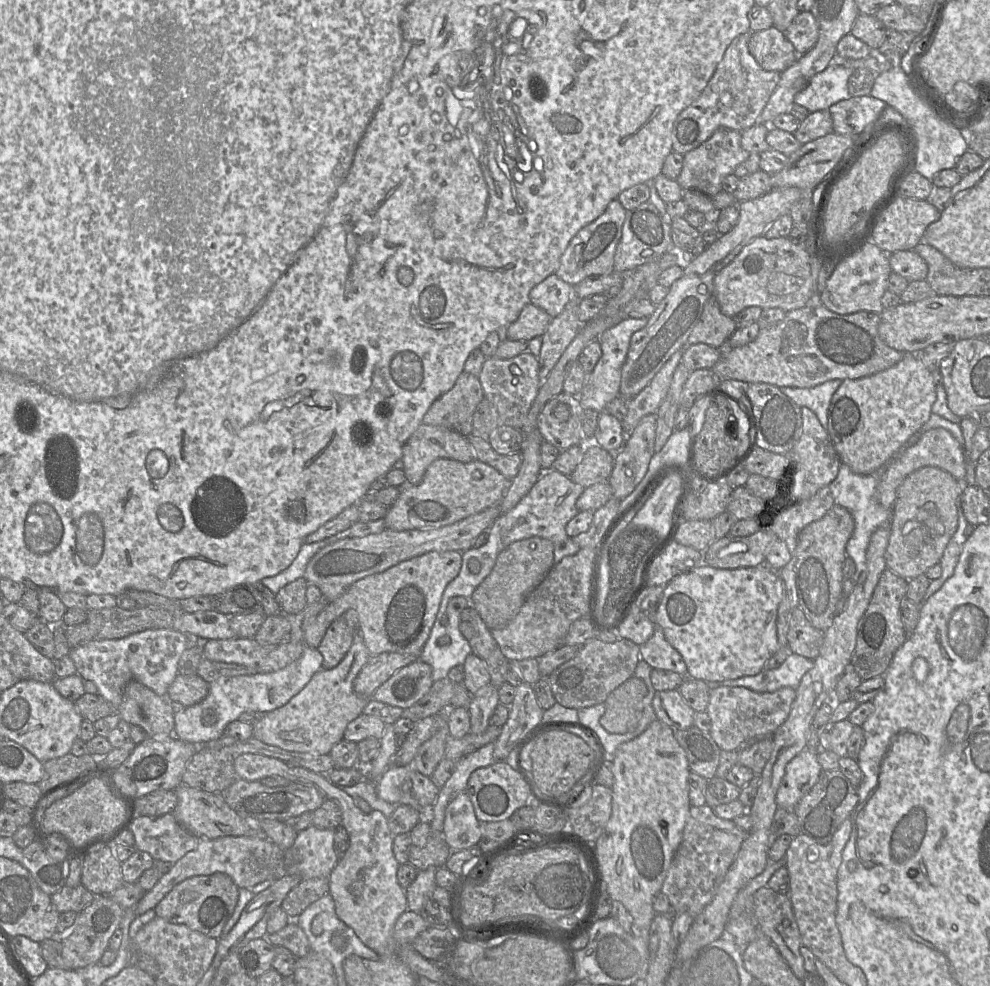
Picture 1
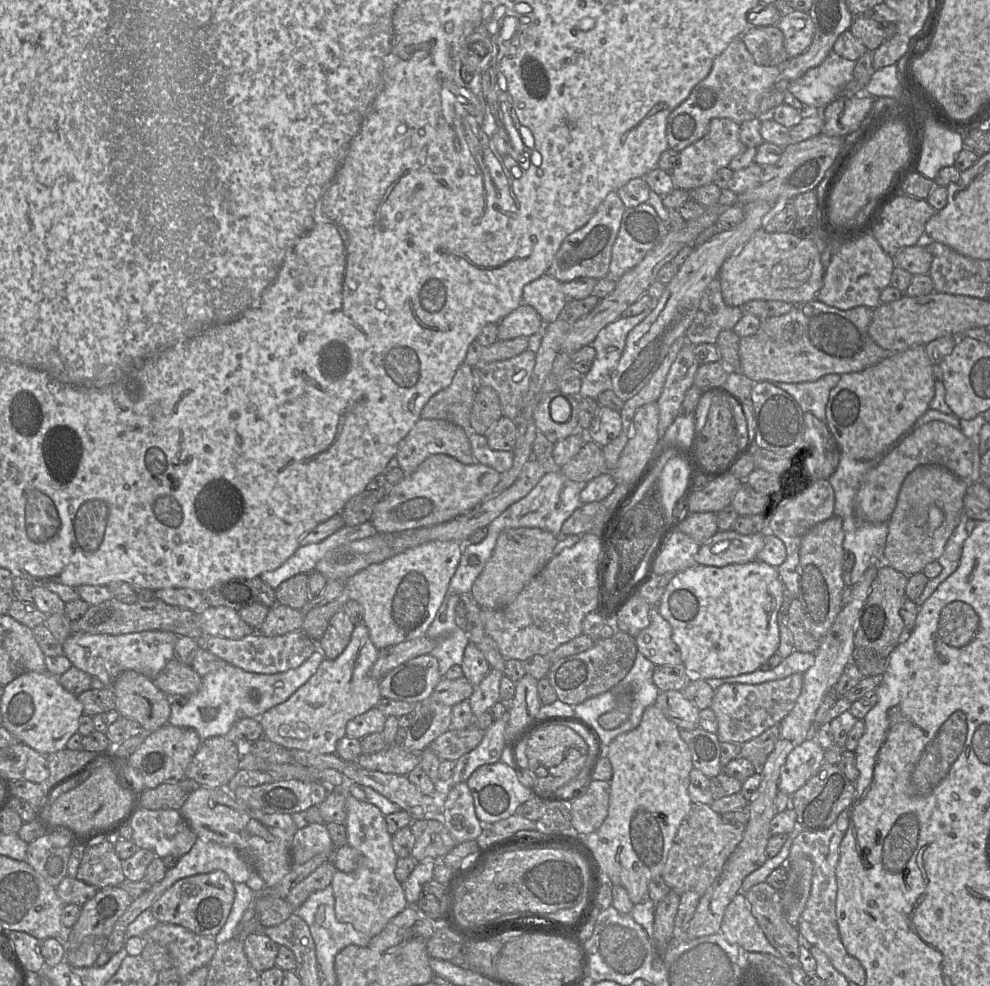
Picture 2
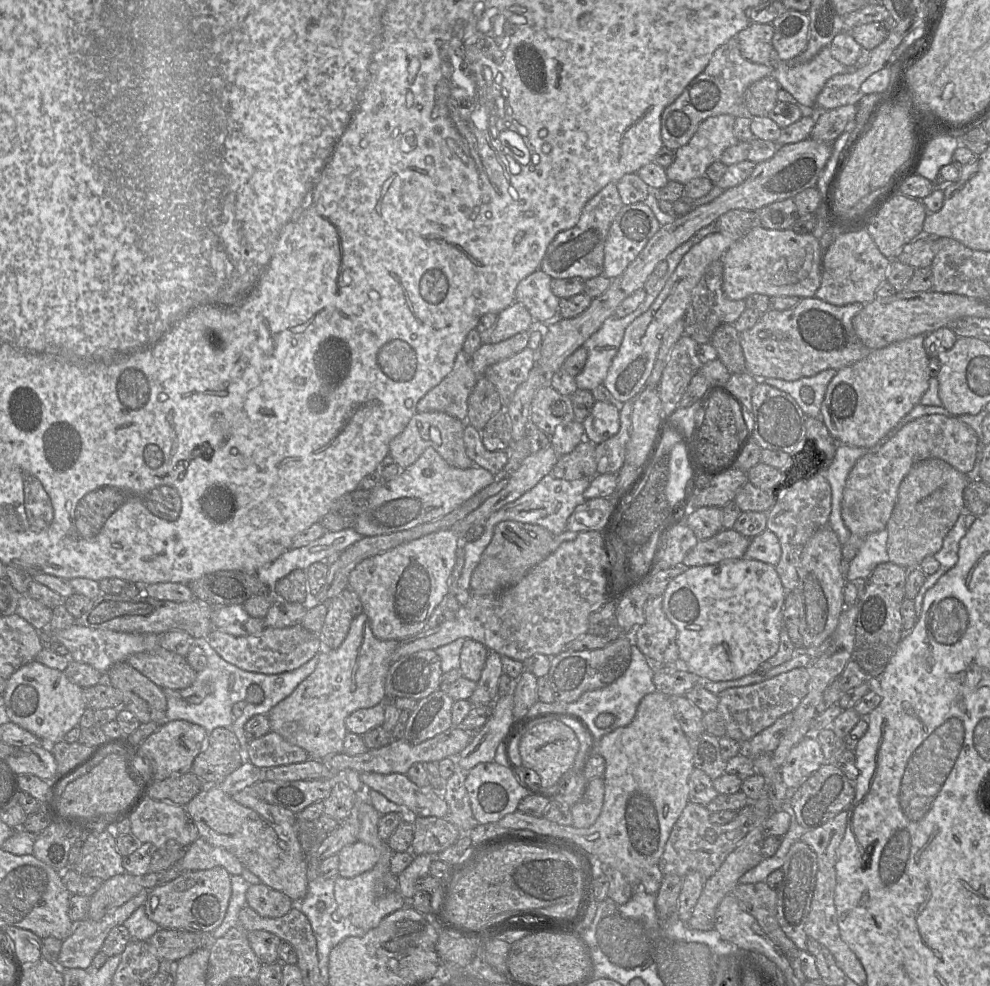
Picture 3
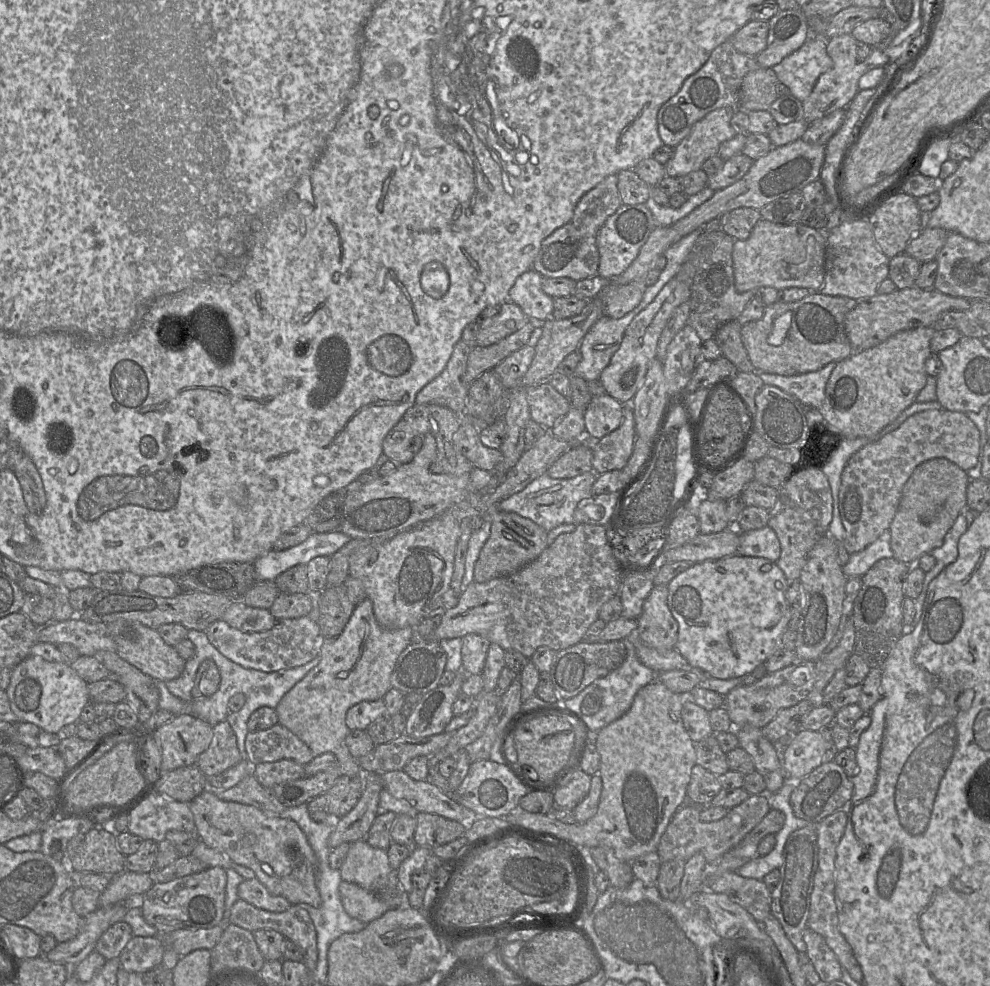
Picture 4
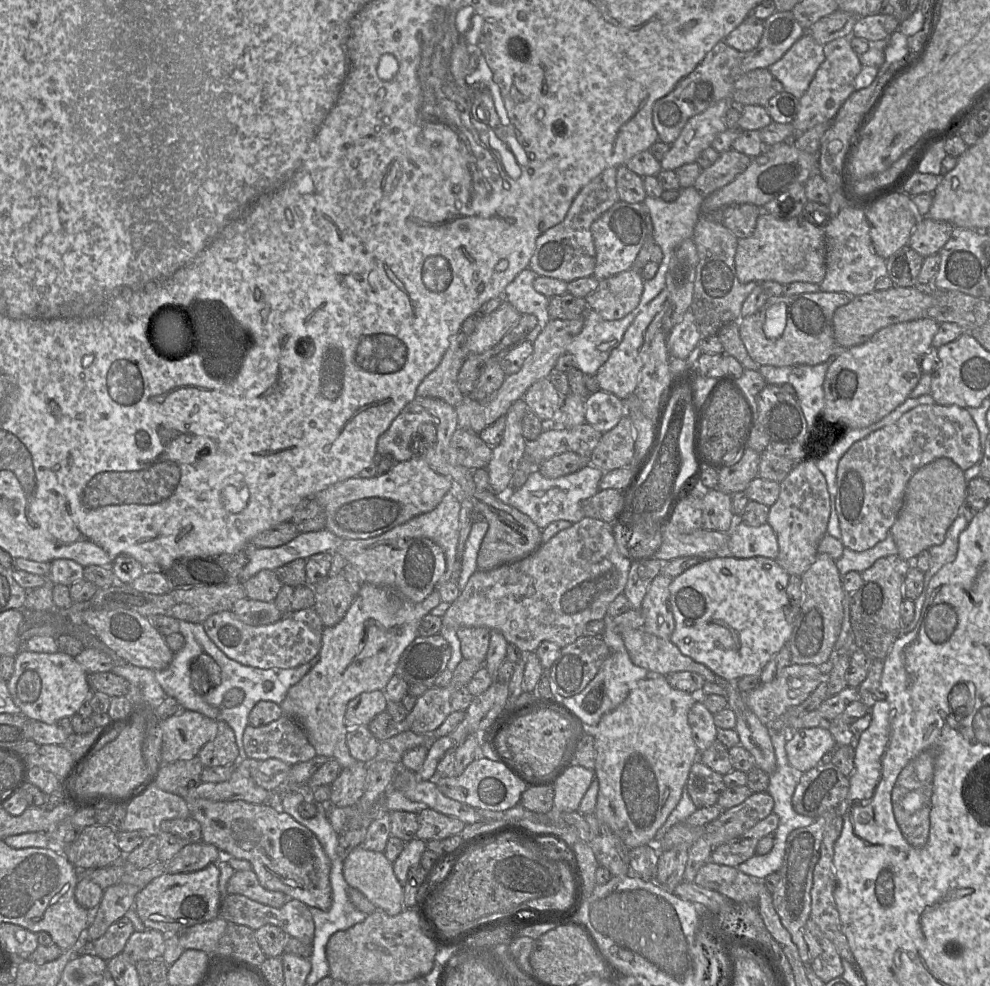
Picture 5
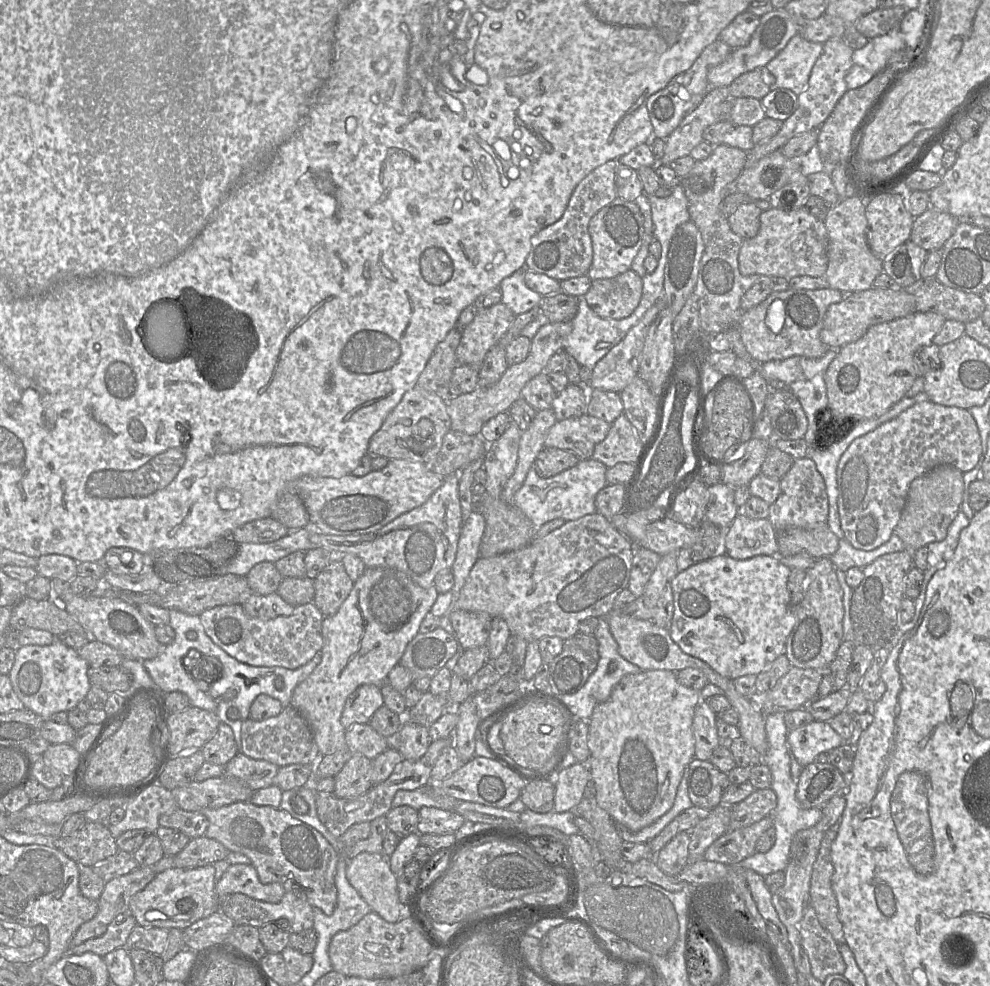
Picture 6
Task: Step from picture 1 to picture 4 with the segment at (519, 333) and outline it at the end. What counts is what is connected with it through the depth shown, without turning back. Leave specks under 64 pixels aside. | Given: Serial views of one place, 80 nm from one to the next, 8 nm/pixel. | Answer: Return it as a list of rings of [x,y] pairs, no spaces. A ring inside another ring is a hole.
[[[508,301],[499,306],[499,312],[486,319],[480,326],[475,346],[486,347],[499,342],[520,329],[528,317],[515,303]]]

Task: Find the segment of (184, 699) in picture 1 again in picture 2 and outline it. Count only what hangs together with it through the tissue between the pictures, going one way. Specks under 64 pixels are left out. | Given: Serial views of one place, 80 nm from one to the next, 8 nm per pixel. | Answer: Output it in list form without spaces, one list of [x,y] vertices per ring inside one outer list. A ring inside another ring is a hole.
[[[171,659],[153,679],[154,684],[167,696],[192,696],[202,685],[202,677],[192,668]]]

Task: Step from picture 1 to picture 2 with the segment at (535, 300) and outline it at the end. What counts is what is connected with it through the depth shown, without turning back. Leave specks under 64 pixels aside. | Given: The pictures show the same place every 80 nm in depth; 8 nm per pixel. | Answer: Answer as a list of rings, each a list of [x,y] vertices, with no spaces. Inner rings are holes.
[[[543,274],[523,288],[523,303],[532,306],[540,315],[544,326],[564,315],[568,298],[561,290],[561,282]]]

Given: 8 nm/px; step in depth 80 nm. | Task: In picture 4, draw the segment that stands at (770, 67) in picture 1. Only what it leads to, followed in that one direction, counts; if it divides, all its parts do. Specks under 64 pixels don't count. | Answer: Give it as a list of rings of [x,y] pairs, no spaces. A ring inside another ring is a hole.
[[[751,19],[738,29],[729,41],[738,52],[756,57],[767,46],[768,31],[768,21]]]

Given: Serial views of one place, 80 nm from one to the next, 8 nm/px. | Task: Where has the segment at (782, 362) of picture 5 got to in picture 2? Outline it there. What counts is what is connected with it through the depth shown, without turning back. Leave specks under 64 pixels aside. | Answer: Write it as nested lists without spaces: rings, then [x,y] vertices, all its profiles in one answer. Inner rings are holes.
[[[814,299],[795,305],[787,314],[761,319],[760,327],[755,334],[740,338],[739,371],[754,383],[761,381],[801,383],[814,382],[827,374],[842,375],[871,367],[892,354],[881,348],[869,335],[873,311],[874,309],[866,306],[840,310]]]

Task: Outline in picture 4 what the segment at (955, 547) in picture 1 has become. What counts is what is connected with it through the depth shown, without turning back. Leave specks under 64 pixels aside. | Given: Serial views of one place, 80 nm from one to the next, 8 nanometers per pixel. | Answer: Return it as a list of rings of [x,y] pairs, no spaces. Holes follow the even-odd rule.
[[[962,513],[957,516],[953,526],[944,537],[944,542],[941,547],[933,549],[929,554],[935,558],[933,568],[925,573],[922,590],[918,597],[914,599],[915,617],[913,623],[908,626],[903,626],[903,634],[909,634],[918,624],[923,610],[923,604],[926,598],[930,582],[949,564],[954,562],[958,556],[958,542],[960,537],[966,532],[968,525],[966,518]]]

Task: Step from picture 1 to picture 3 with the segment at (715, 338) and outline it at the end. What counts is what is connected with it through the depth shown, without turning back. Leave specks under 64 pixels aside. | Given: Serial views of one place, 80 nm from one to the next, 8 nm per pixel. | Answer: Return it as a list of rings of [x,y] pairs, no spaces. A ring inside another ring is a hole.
[[[720,260],[712,262],[692,291],[691,302],[684,316],[686,335],[698,344],[710,343],[715,329],[721,324],[733,324],[746,309],[746,302],[729,299],[722,288],[723,263]]]

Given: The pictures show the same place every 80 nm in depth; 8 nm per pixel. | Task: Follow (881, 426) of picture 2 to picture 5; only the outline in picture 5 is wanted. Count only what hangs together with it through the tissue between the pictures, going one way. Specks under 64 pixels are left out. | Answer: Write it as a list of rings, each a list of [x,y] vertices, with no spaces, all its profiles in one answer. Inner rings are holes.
[[[929,317],[889,325],[876,332],[867,342],[841,350],[828,367],[823,383],[823,432],[832,438],[838,438],[840,430],[868,427],[880,421],[909,398],[922,376],[920,359],[933,347],[932,340],[938,332],[939,325]]]

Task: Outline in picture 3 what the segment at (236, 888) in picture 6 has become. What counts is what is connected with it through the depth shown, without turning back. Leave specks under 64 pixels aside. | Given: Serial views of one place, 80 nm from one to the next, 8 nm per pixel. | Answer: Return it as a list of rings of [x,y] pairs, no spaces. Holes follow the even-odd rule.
[[[263,883],[249,886],[246,901],[250,908],[265,918],[282,917],[294,907],[288,896]]]

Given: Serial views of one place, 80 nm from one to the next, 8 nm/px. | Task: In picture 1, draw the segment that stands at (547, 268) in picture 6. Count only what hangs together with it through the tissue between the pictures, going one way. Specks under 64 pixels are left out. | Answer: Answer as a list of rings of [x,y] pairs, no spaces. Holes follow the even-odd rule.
[[[618,199],[612,200],[603,214],[581,228],[571,239],[555,274],[572,286],[591,275],[611,274],[614,271],[614,256],[621,240],[626,212]]]

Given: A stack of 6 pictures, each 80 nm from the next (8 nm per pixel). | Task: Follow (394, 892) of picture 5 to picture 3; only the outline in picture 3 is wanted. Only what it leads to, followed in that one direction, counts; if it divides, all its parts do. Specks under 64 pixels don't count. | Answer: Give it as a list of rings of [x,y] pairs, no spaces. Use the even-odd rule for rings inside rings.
[[[357,841],[343,847],[338,853],[338,875],[353,878],[371,870],[378,861],[377,851],[369,844]]]

